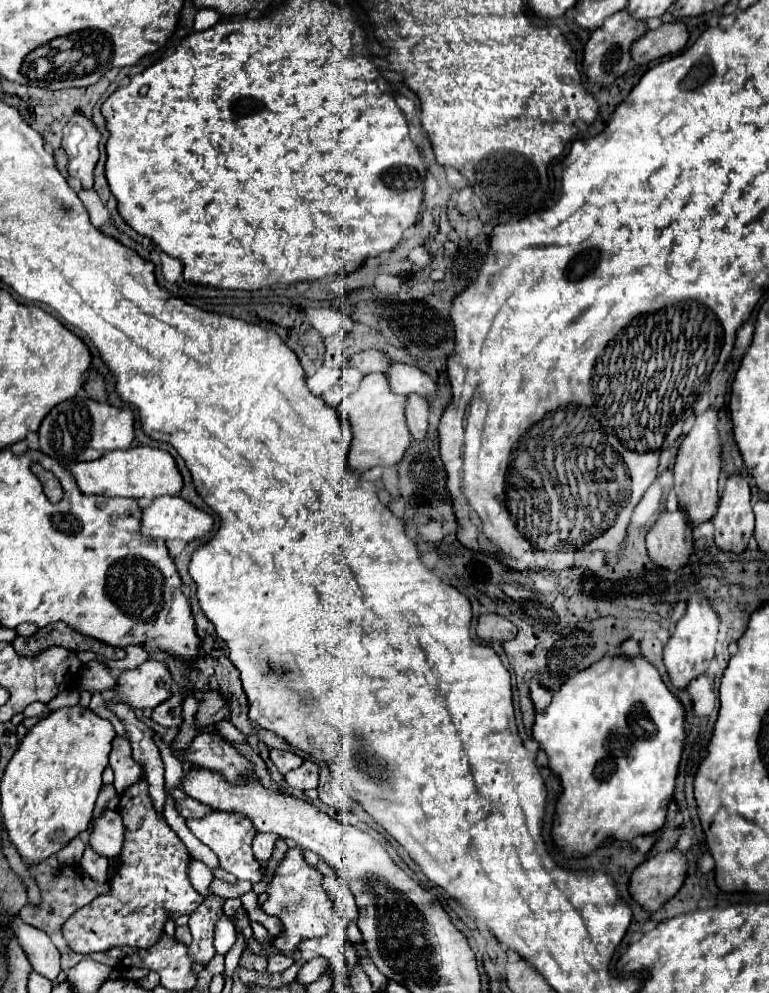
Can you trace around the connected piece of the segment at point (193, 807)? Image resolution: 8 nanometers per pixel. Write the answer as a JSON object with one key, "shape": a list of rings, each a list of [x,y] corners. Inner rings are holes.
{"shape":[[[185,797],[183,801],[177,801],[177,811],[185,817],[185,819],[201,819],[205,815],[209,815],[213,809],[193,797]]]}

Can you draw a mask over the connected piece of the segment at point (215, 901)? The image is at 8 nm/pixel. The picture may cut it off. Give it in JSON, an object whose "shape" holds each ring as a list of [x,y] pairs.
{"shape":[[[209,897],[209,901],[203,901],[195,913],[191,913],[189,919],[189,929],[193,933],[193,941],[189,945],[189,955],[199,961],[199,963],[207,963],[213,955],[213,931],[217,925],[217,917],[221,917],[223,913],[223,903],[225,897]]]}

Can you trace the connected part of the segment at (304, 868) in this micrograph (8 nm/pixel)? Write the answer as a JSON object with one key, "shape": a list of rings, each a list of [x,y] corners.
{"shape":[[[299,847],[287,851],[285,861],[277,869],[267,893],[269,893],[269,899],[263,903],[263,911],[267,915],[279,917],[285,927],[285,935],[275,939],[277,949],[291,951],[299,945],[301,939],[313,939],[313,937],[327,935],[333,901],[329,893],[323,889],[323,875],[305,861]]]}

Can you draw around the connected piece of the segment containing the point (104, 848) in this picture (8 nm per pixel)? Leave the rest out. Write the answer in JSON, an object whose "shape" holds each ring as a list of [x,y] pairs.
{"shape":[[[107,809],[97,821],[89,837],[89,845],[105,857],[121,855],[121,845],[125,843],[125,827],[117,811]]]}

